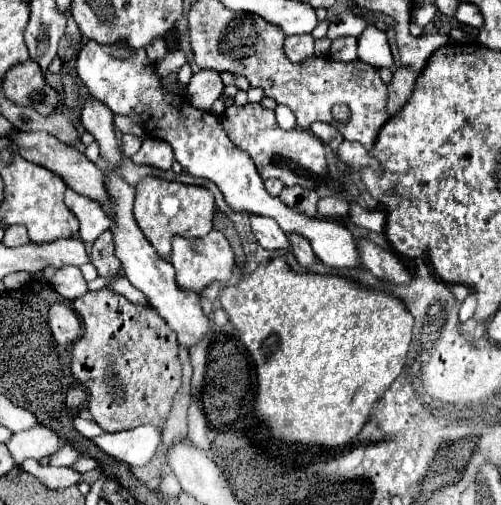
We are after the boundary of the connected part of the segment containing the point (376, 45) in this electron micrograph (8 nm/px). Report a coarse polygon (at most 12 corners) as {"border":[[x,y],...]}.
{"border":[[375,25],[359,35],[359,59],[393,69],[387,35]]}

